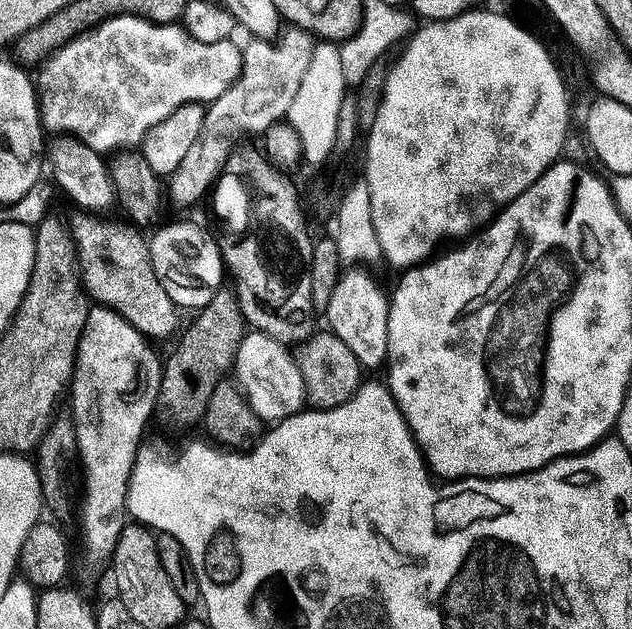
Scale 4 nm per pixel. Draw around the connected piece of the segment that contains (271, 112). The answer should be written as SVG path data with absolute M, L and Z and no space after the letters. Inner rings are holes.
M291 28L288 31L278 39L279 44L256 38L248 46L246 44L240 79L221 98L208 105L201 135L197 136L196 143L181 162L181 167L170 175L167 184L170 205L171 202L179 208L195 205L214 189L218 178L226 170L233 152L233 142L247 134L266 135L272 127L288 117L317 45L310 31L300 28Z

